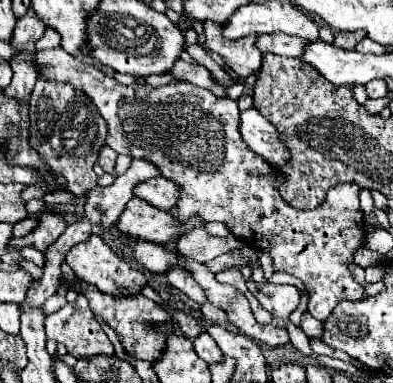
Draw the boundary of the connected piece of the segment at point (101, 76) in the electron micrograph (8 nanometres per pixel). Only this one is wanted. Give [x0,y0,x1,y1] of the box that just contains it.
[36,48,366,322]

